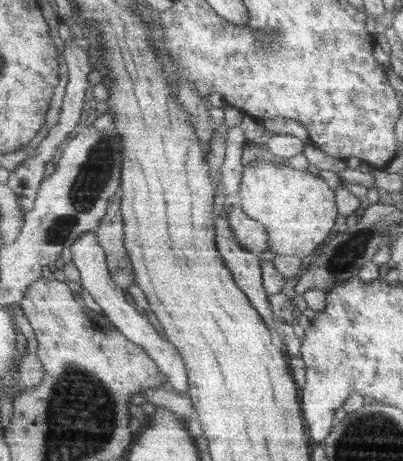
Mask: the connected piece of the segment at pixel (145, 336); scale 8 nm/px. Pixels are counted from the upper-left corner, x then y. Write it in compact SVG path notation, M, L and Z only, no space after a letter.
M95 231L85 232L71 246L72 261L81 274L81 286L89 292L93 300L101 307L103 314L118 327L132 342L139 344L147 354L157 362L160 370L167 375L167 381L176 393L188 393L190 388L189 374L184 358L180 356L176 346L168 339L164 340L152 322L145 317L136 306L126 300L125 290L120 288L112 278L107 265L107 254L99 243Z

